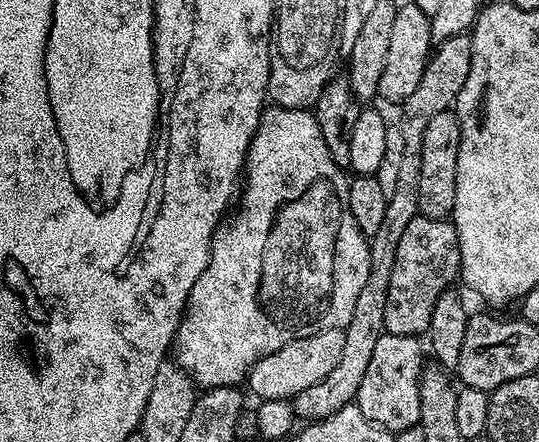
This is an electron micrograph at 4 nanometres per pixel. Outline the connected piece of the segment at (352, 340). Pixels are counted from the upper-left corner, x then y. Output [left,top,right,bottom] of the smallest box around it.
[292,33,471,422]

